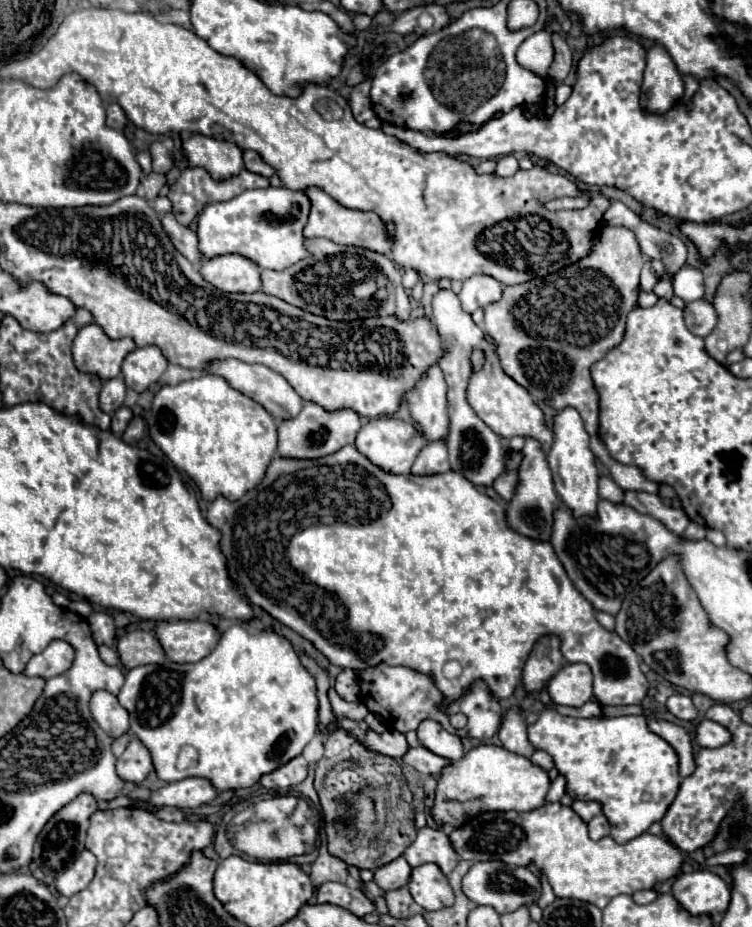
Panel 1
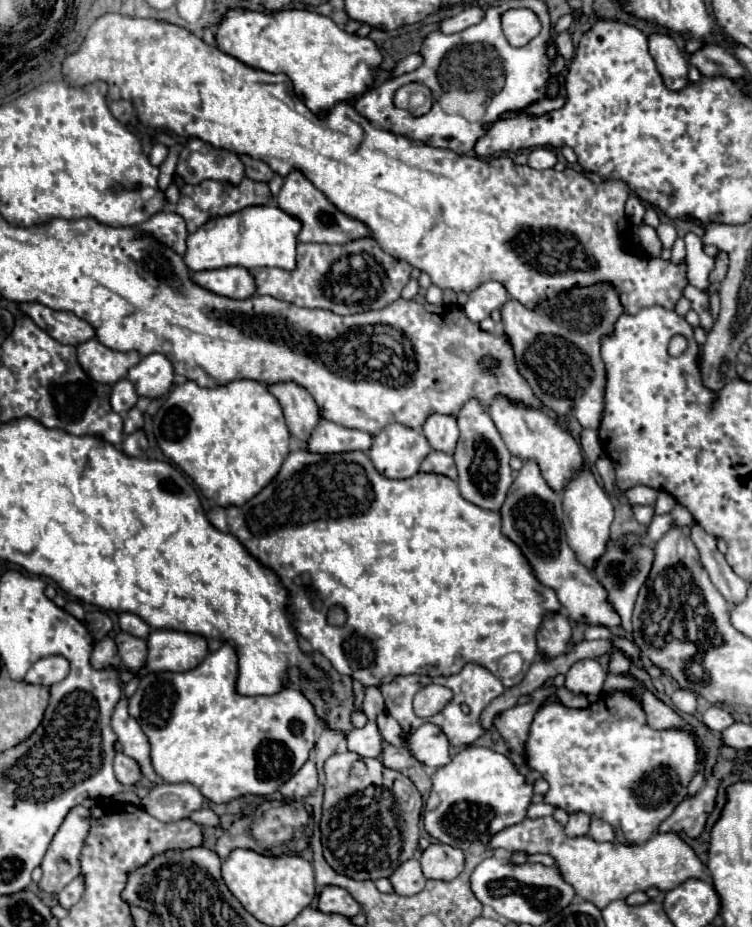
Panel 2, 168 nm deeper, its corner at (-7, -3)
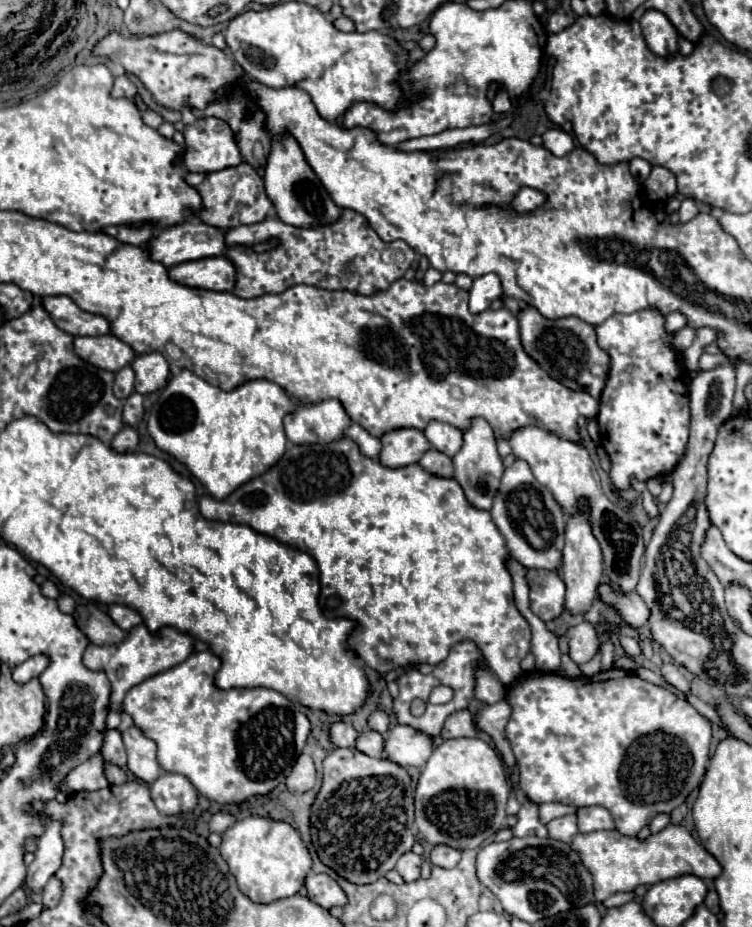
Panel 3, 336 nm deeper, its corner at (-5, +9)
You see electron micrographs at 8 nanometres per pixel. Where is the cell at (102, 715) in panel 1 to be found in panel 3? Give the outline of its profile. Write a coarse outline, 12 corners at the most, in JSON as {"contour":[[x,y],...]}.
{"contour":[[135,726],[123,732],[127,768],[151,784],[161,774],[153,740]]}

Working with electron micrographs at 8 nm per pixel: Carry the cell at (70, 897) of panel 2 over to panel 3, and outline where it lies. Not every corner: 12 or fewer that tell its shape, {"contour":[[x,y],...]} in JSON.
{"contour":[[51,878],[43,890],[43,908],[55,908],[61,882]]}

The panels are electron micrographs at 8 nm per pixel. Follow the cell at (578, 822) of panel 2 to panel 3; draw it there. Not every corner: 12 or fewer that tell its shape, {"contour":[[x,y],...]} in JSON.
{"contour":[[561,816],[547,824],[551,838],[571,842],[577,818]]}

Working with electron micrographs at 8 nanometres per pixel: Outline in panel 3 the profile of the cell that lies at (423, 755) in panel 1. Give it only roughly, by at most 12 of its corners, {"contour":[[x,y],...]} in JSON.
{"contour":[[361,732],[355,748],[379,758],[385,738],[379,732]]}

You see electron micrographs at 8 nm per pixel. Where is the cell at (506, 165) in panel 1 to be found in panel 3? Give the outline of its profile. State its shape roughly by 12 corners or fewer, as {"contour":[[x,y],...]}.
{"contour":[[547,130],[543,146],[555,156],[575,148],[575,138],[565,130]]}

